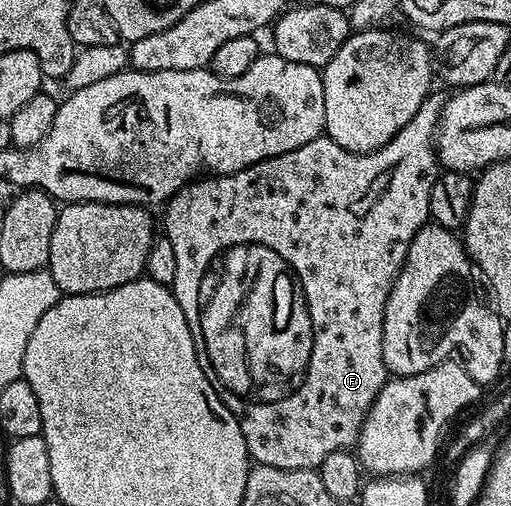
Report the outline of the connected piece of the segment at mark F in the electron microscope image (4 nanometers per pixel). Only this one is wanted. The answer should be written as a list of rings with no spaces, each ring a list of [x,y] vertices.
[[[425,100],[415,118],[411,118],[411,122],[407,122],[407,126],[403,126],[403,130],[399,130],[391,142],[373,152],[352,152],[339,146],[339,142],[330,136],[322,134],[307,142],[307,146],[299,146],[299,150],[261,160],[231,176],[210,176],[186,183],[164,205],[163,236],[171,242],[171,250],[175,250],[175,278],[171,285],[173,297],[187,318],[199,366],[203,366],[207,382],[211,382],[215,394],[219,394],[221,401],[228,404],[237,415],[243,438],[247,442],[250,461],[283,470],[317,470],[320,469],[323,458],[332,452],[344,452],[356,445],[357,434],[387,379],[387,369],[383,362],[385,303],[397,281],[397,275],[409,257],[409,247],[415,234],[431,220],[431,186],[435,186],[439,175],[437,149],[434,147],[439,104],[435,100]]]

